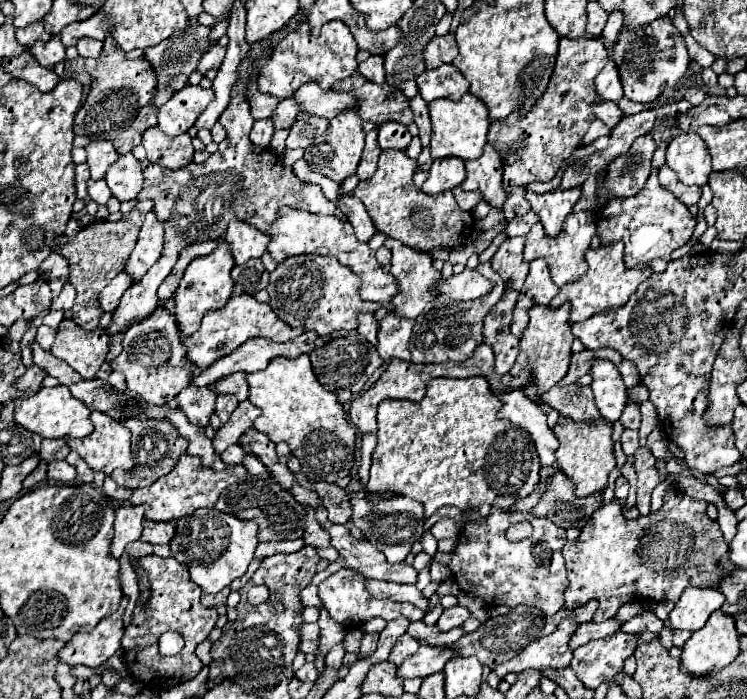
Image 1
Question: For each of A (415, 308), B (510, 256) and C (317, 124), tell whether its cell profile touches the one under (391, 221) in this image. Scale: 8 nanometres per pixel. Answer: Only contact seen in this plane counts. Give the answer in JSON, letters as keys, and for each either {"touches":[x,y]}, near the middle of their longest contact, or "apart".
{"A":{"touches":[407,245]},"B":"apart","C":"apart"}

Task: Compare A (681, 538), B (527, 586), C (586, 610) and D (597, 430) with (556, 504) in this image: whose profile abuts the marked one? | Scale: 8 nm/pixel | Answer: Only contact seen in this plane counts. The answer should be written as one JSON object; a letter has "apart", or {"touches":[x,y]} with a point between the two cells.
{"A":{"touches":[590,518]},"B":{"touches":[549,518]},"C":"apart","D":{"touches":[574,486]}}

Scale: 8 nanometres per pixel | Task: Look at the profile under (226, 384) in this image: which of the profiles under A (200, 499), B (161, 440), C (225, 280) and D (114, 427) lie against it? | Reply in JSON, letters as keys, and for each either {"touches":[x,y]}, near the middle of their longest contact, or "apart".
{"A":"apart","B":"apart","C":"apart","D":"apart"}

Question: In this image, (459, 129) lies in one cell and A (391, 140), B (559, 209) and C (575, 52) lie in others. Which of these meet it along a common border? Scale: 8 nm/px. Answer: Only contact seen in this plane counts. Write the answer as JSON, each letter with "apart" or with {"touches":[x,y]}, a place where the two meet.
{"A":"apart","B":"apart","C":{"touches":[487,132]}}

